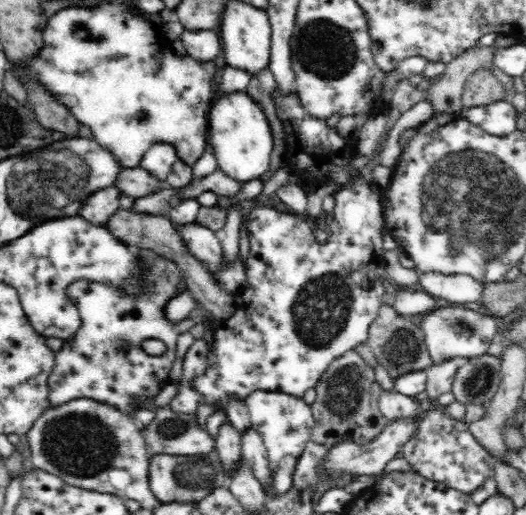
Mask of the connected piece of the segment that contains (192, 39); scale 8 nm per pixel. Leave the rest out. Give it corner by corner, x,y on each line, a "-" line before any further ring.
218,28
215,30
185,30
179,39
184,42
187,55
198,60
215,60
223,49

